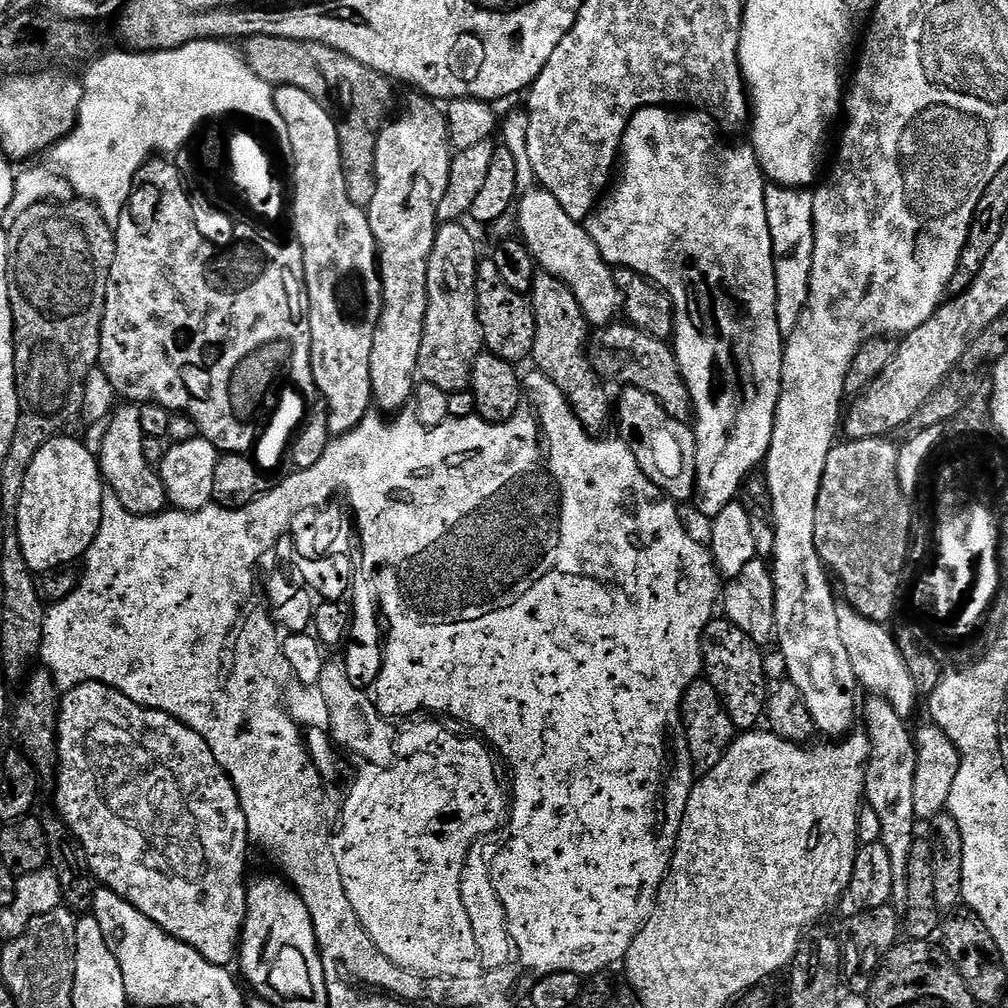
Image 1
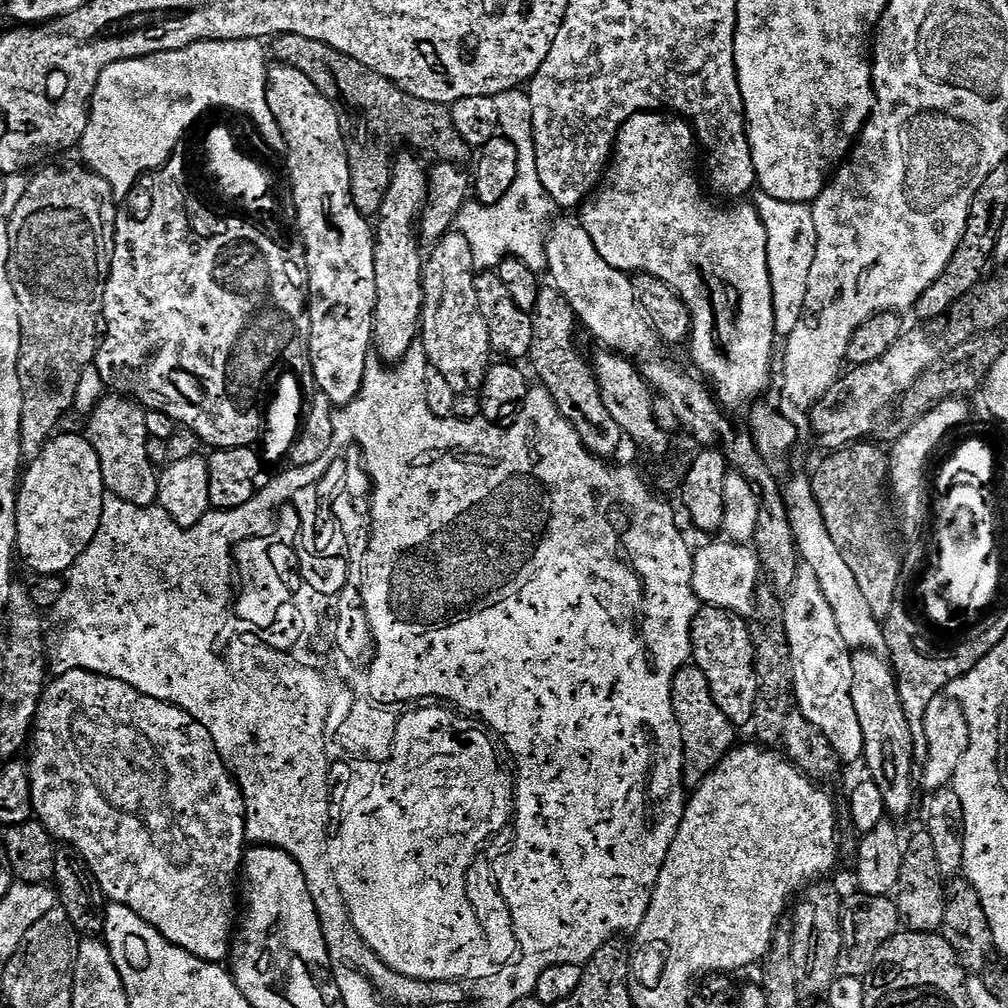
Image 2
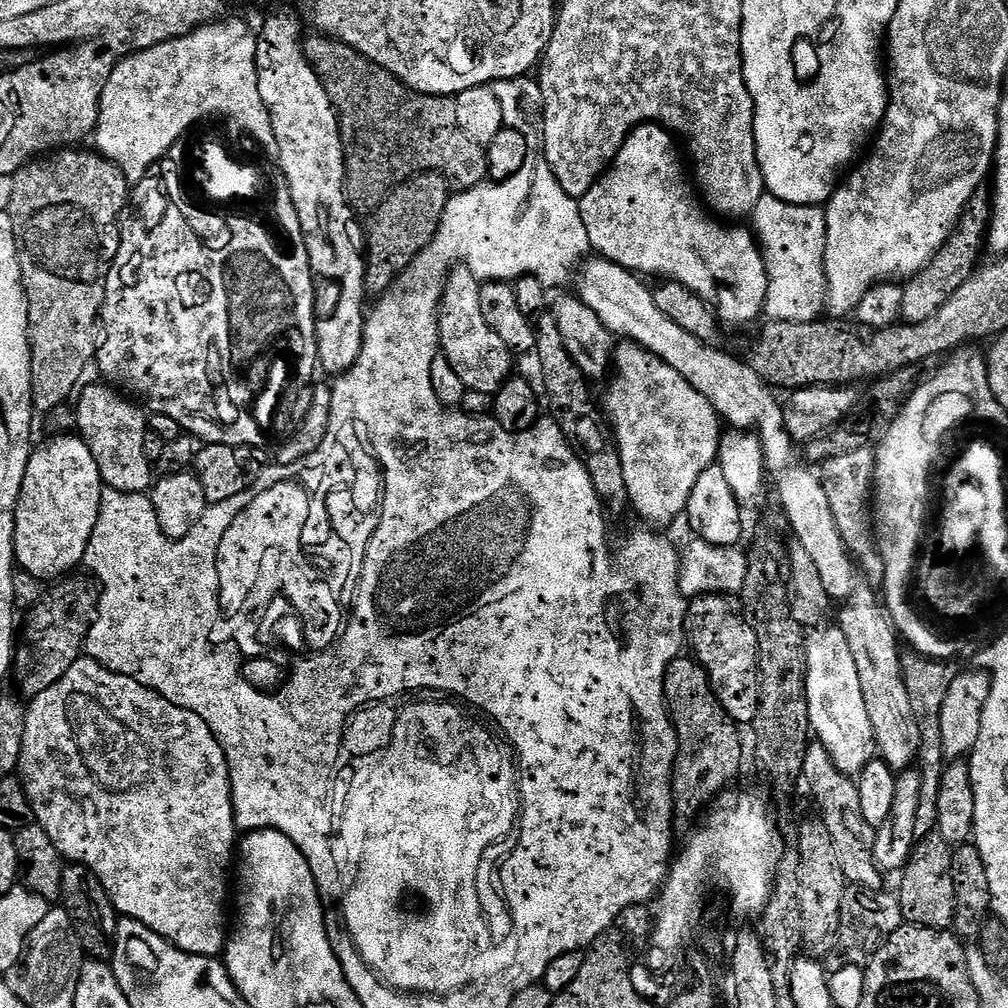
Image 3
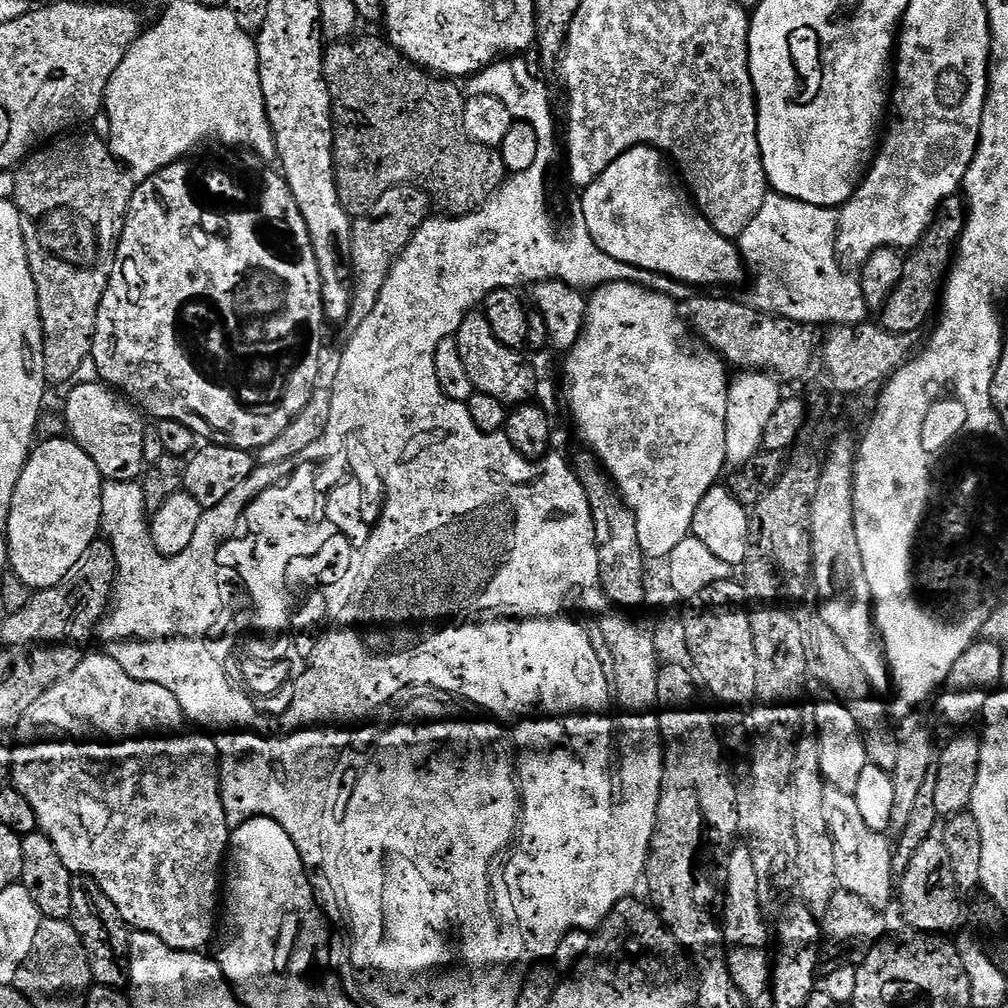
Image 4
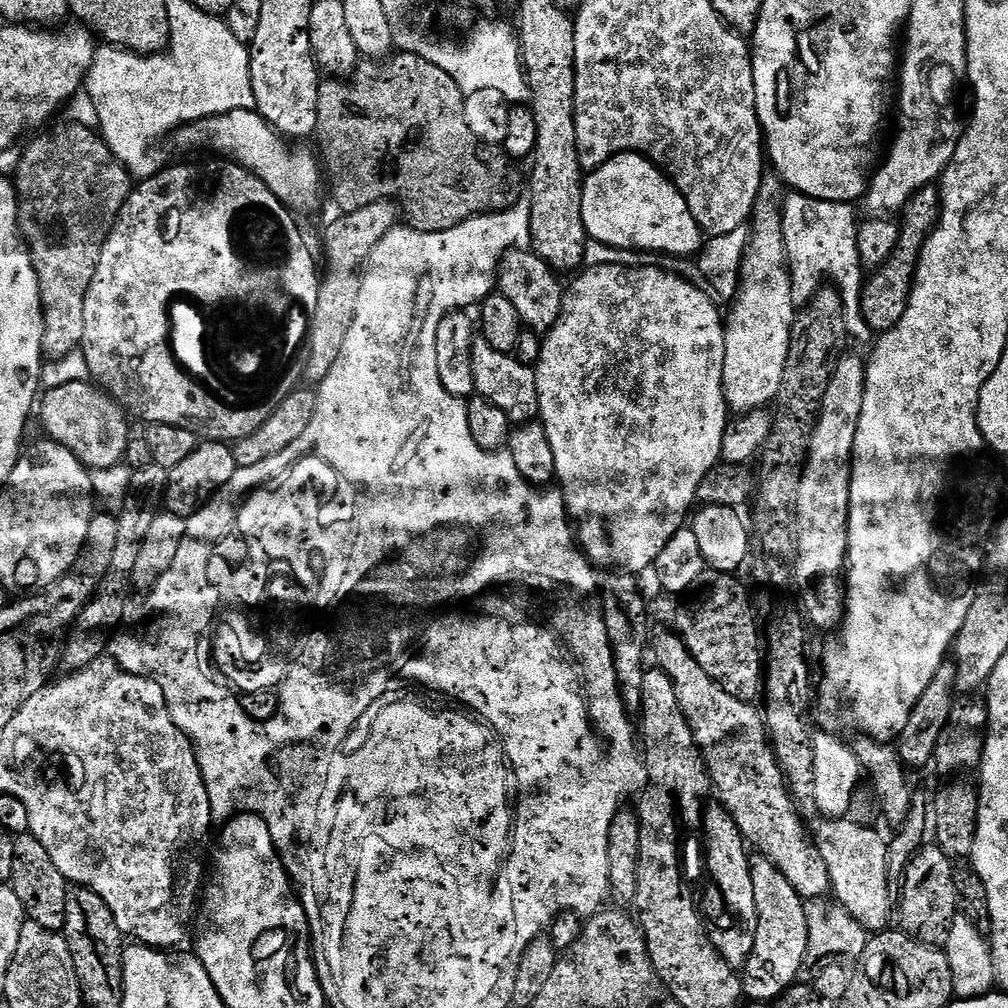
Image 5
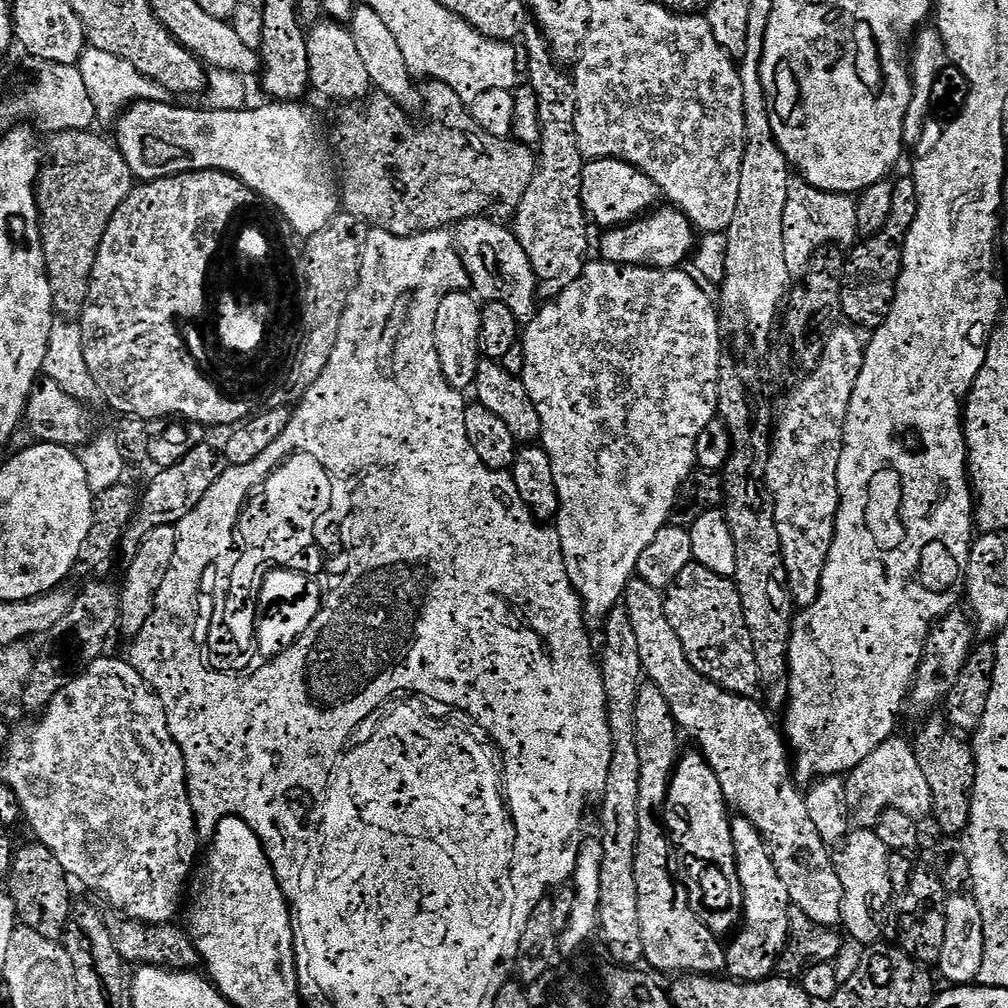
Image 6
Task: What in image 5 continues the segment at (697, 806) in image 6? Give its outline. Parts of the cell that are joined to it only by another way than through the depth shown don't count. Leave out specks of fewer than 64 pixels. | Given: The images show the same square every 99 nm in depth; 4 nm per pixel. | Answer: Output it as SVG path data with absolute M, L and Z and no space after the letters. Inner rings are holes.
M720 804L709 805L702 816L702 830L706 838L706 856L711 866L713 885L718 886L725 898L729 913L739 920L740 930L734 928L726 932L711 933L715 948L722 954L724 961L737 970L743 969L750 959L755 946L757 932L756 906L754 904L754 886L749 853L746 854L746 841L738 830L737 819Z

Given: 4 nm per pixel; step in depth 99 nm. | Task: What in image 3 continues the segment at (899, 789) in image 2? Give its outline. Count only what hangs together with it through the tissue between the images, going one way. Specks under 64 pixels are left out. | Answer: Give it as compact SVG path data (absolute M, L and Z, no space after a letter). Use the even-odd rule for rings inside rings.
M859 583L843 605L844 610L840 614L839 631L842 632L850 654L854 659L854 666L858 671L858 682L862 691L862 698L866 704L866 712L870 717L874 738L876 739L876 751L879 759L891 769L893 773L899 774L907 768L917 763L920 754L920 731L914 722L913 715L910 714L910 700L907 697L905 682L901 678L900 666L900 646L895 629L891 626L891 621L883 612L878 601L878 596L867 583Z

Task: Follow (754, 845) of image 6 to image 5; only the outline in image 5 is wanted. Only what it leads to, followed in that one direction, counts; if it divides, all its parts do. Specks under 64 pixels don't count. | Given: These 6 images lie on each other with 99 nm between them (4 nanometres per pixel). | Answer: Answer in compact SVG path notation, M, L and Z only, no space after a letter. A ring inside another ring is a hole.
M763 854L751 857L757 932L754 951L742 969L744 996L760 1002L779 999L795 980L807 952L807 916L803 897Z

